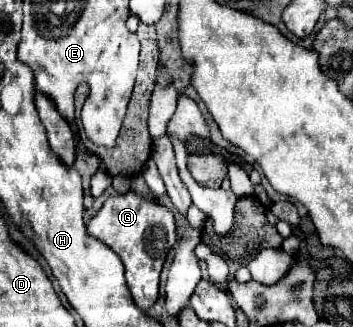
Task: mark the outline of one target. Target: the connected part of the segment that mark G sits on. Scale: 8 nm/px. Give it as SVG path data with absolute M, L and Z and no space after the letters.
M128 191L124 195L108 197L102 209L90 219L86 231L118 253L126 267L126 283L138 309L148 311L158 299L158 279L165 263L166 253L176 243L176 225L172 213L160 203L146 201Z

